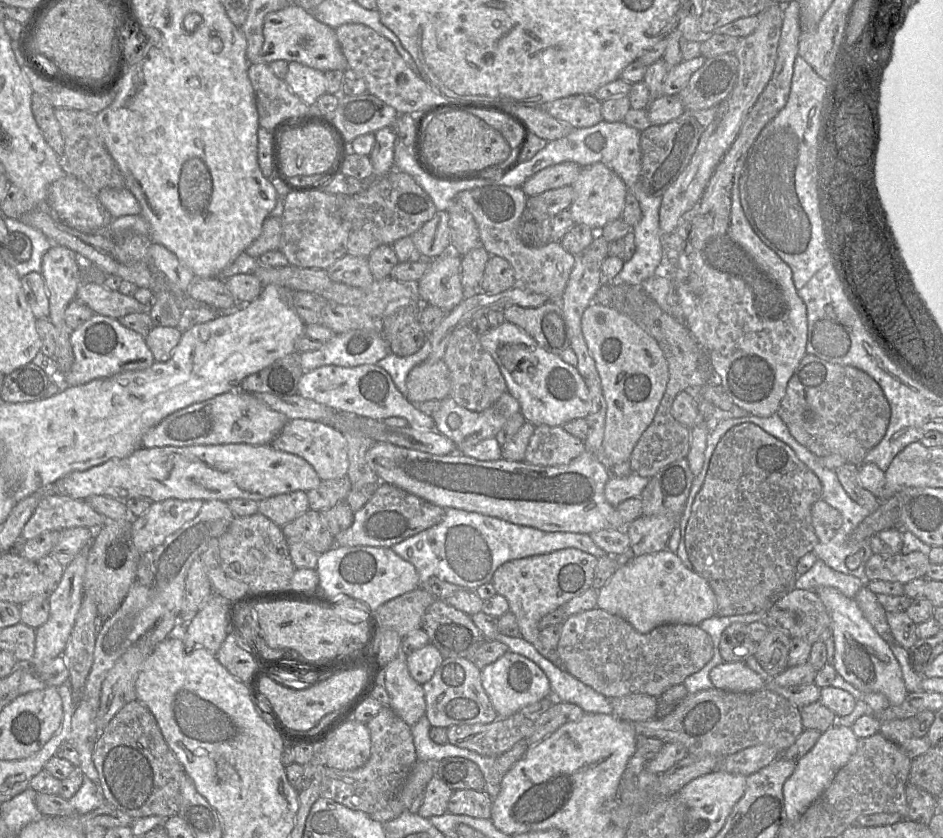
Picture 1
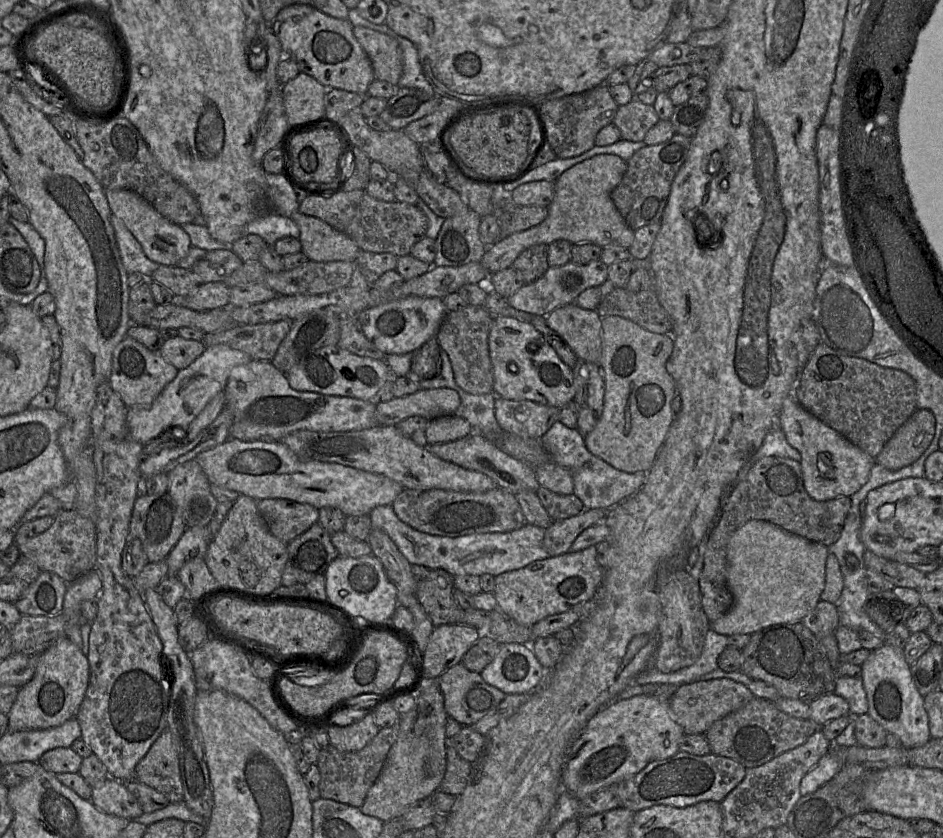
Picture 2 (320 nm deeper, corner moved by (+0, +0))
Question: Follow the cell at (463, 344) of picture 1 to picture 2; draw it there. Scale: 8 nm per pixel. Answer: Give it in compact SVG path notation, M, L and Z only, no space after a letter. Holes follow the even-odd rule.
M468 305L448 312L436 334L440 348L450 359L456 384L473 395L493 392L493 366L488 346L493 319L494 316L484 306Z

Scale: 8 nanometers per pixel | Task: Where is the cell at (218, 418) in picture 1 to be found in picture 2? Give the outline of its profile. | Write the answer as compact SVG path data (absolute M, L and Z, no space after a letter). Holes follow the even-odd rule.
M252 359L232 369L224 389L225 406L233 413L230 438L241 441L280 441L300 430L345 432L371 429L378 424L375 400L364 401L351 397L297 391L290 387L286 375L271 361Z

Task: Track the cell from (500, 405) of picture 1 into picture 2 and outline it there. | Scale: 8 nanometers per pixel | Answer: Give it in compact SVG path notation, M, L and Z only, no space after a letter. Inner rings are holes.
M495 399L495 418L500 428L522 438L536 438L559 420L561 408L530 400Z

